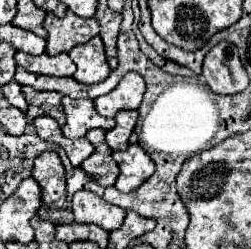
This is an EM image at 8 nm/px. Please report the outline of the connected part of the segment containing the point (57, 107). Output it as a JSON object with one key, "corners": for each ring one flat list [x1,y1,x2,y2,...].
{"corners":[[22,87,24,97,28,101,28,119,34,119,38,115,50,115,58,121,58,125,64,125,64,111,62,111,62,95,54,91,36,91,32,87]]}

